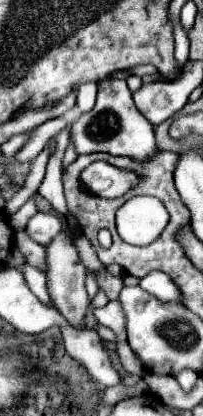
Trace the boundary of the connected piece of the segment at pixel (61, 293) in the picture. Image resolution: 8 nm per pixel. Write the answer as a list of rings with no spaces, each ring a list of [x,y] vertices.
[[[59,233],[57,237],[51,239],[47,245],[47,289],[49,295],[59,309],[59,313],[73,325],[73,327],[83,327],[85,313],[89,309],[89,297],[85,291],[85,265],[79,261],[77,249],[67,233]]]

